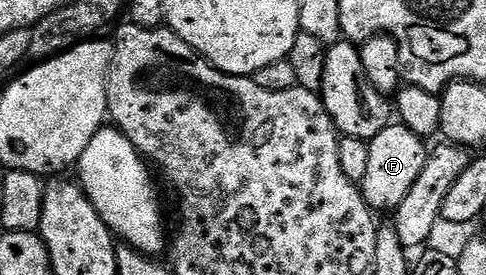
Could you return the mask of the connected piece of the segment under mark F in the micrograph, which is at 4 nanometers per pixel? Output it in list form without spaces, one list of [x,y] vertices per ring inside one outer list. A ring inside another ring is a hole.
[[[390,124],[378,132],[378,136],[367,139],[369,159],[365,178],[358,184],[364,194],[366,204],[374,212],[380,210],[395,211],[397,206],[410,196],[410,188],[418,176],[422,176],[422,168],[426,168],[426,160],[430,146],[425,139],[420,138],[410,128],[399,124]]]

